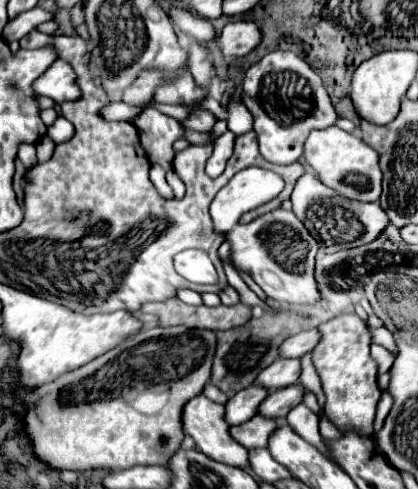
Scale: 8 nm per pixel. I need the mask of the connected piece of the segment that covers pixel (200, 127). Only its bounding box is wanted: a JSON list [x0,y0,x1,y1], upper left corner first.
[184,108,216,132]

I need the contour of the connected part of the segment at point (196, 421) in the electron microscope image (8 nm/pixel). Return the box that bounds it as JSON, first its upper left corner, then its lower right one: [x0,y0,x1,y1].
[184,394,250,468]

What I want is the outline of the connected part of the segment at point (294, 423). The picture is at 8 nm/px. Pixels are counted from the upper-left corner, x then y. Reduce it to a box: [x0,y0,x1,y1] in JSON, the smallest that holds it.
[286,404,330,456]

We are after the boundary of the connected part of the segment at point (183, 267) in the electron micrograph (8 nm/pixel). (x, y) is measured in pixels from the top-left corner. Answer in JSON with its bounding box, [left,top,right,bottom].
[174,250,214,284]

